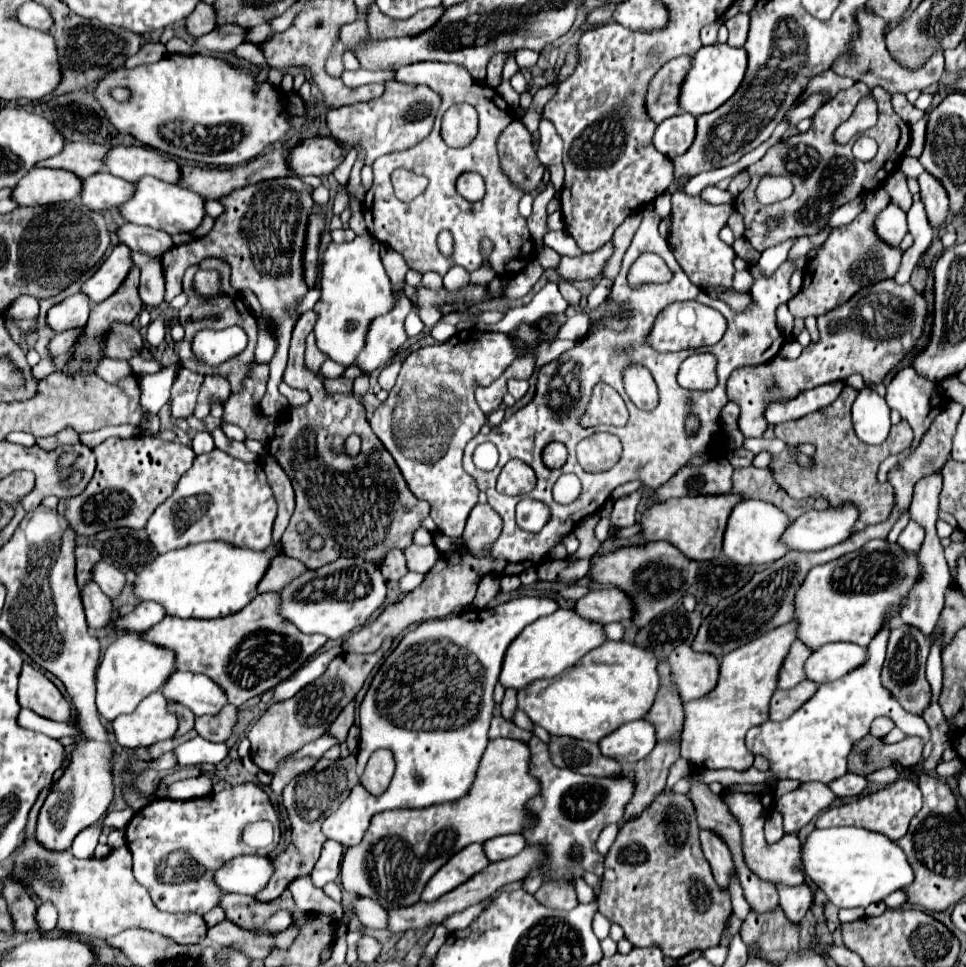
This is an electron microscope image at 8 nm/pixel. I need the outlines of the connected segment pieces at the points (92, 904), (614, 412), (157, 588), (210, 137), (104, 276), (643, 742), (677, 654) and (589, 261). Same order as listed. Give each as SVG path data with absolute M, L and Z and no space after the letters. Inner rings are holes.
M31 836L29 840L21 840L13 852L9 876L25 884L25 888L41 902L55 904L59 912L57 928L63 932L77 932L105 940L127 928L141 928L173 938L179 944L199 944L207 934L207 924L199 914L161 912L151 902L149 892L145 892L145 888L133 878L131 852L127 846L111 850L105 858L79 860L71 850L47 850L35 836Z
M597 384L597 388L593 390L593 400L589 402L585 416L581 418L581 424L583 426L599 426L599 424L625 426L627 406L613 388L605 384Z
M201 542L187 548L171 550L157 556L151 564L147 564L133 582L133 592L139 602L157 602L163 606L165 616L177 618L221 618L233 612L239 612L251 602L253 592L257 590L257 580L265 574L269 560L281 552L279 544L271 544L265 552L249 552L249 548L233 548L231 544L221 542Z
M165 54L155 64L141 64L135 68L119 68L109 72L93 90L95 100L105 110L111 126L121 134L131 134L145 146L167 152L177 158L203 162L211 166L237 166L245 164L249 158L261 156L265 146L277 142L289 130L289 114L285 108L285 98L277 88L265 82L259 92L253 92L255 76L241 68L231 68L227 62L213 56L183 56ZM109 88L127 88L131 92L129 100L117 102L107 92Z
M119 244L117 248L113 248L111 256L97 268L97 272L81 286L81 292L93 302L99 304L101 300L107 300L119 286L121 280L125 280L125 276L129 274L133 262L129 256L129 248L125 248L125 244Z
M635 720L599 740L599 750L607 758L637 762L643 760L655 744L657 738L653 726L647 720Z
M679 644L669 654L669 666L671 682L679 690L683 702L705 696L705 692L713 690L713 684L717 684L719 660L711 654L693 652L687 644Z
M607 242L605 246L601 246L597 252L591 254L581 254L577 258L569 258L563 256L561 264L559 264L559 276L563 280L589 280L589 278L597 278L601 276L607 260L613 254L613 242Z

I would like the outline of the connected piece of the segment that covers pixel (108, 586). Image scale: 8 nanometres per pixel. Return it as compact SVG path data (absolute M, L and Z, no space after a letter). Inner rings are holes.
M105 560L97 562L91 572L93 572L93 580L101 586L101 590L111 600L117 600L123 584L125 584L125 574L119 568L115 568L113 564L107 564Z

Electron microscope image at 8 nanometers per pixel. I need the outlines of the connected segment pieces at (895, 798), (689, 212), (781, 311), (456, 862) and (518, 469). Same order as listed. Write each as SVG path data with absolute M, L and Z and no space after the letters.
M905 776L905 778L897 778L893 784L889 784L885 788L879 788L877 792L855 798L849 804L841 804L841 806L833 806L833 808L825 810L821 816L817 816L815 828L851 826L853 824L857 828L865 828L865 830L871 830L871 832L885 834L889 840L899 840L899 838L905 836L911 818L919 810L921 810L921 790L917 786L917 780Z
M675 192L671 196L671 232L667 236L667 244L677 258L683 272L689 276L693 284L699 288L707 286L733 286L735 266L733 260L737 258L733 248L727 246L719 238L719 230L727 224L727 218L735 210L733 204L713 205L705 202L701 196L689 196L685 192Z
M781 304L781 306L777 308L777 324L779 324L779 328L781 328L781 332L783 332L785 336L791 334L791 330L793 330L793 316L791 316L787 304Z
M471 844L469 848L463 848L461 852L457 852L457 856L453 856L435 872L435 876L427 882L425 890L421 892L421 900L431 902L441 898L443 894L457 888L457 884L463 884L473 874L481 872L481 868L485 868L487 864L489 860L485 860L481 844Z
M509 460L497 478L497 490L507 496L523 496L529 494L533 488L535 472L523 460Z

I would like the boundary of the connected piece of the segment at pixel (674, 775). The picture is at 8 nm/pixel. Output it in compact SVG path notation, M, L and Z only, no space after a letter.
M679 758L679 760L671 766L671 770L669 770L669 776L667 776L667 788L671 788L677 780L681 780L681 778L683 778L683 774L685 774L685 772L689 772L689 770L691 770L691 764L689 764L687 760Z

